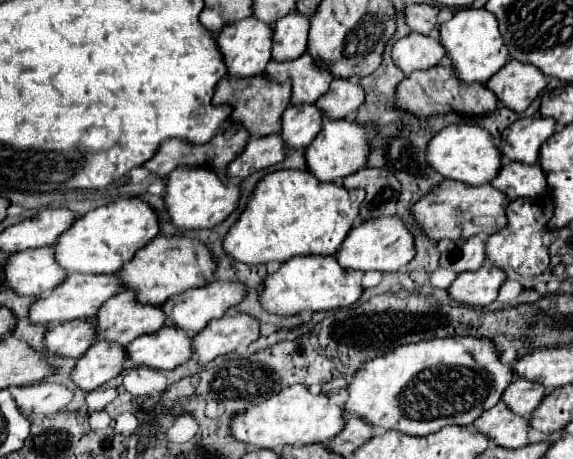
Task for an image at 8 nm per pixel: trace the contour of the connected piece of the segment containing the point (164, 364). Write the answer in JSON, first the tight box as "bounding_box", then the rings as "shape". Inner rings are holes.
{"bounding_box":[126,325,192,369],"shape":[[[164,325],[156,333],[142,335],[126,345],[126,361],[154,369],[174,369],[192,357],[192,335]]]}

